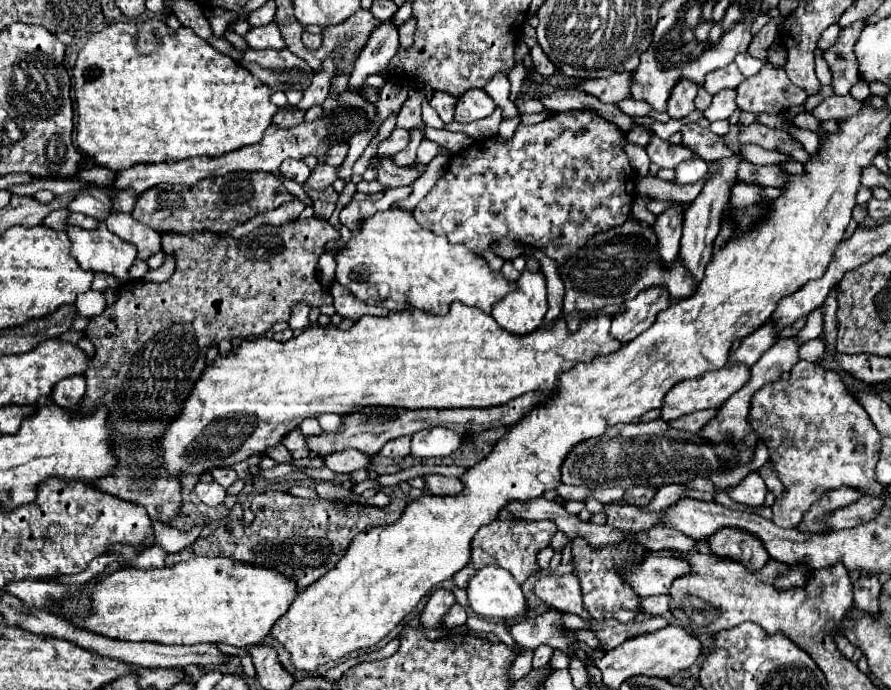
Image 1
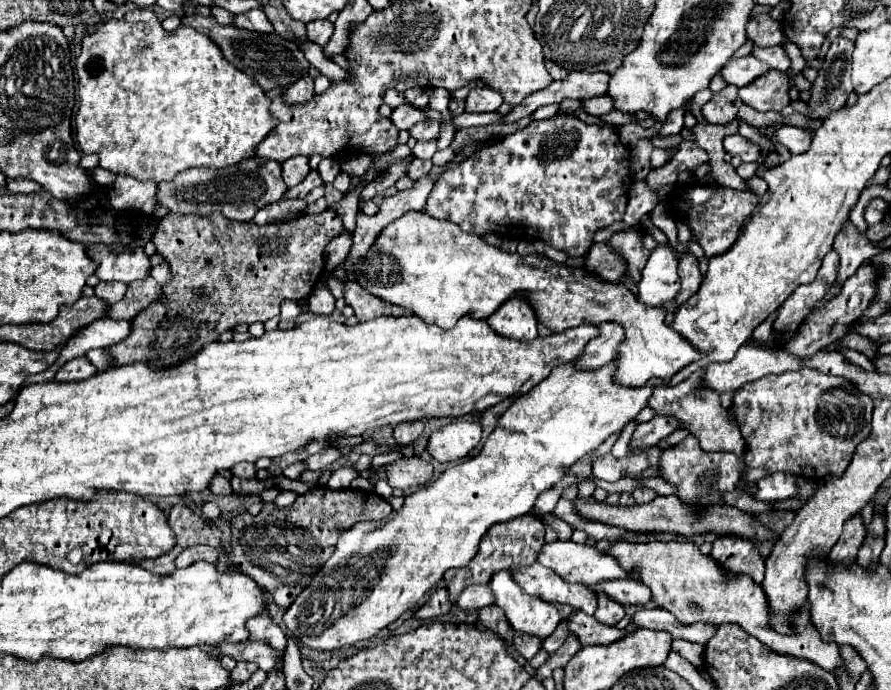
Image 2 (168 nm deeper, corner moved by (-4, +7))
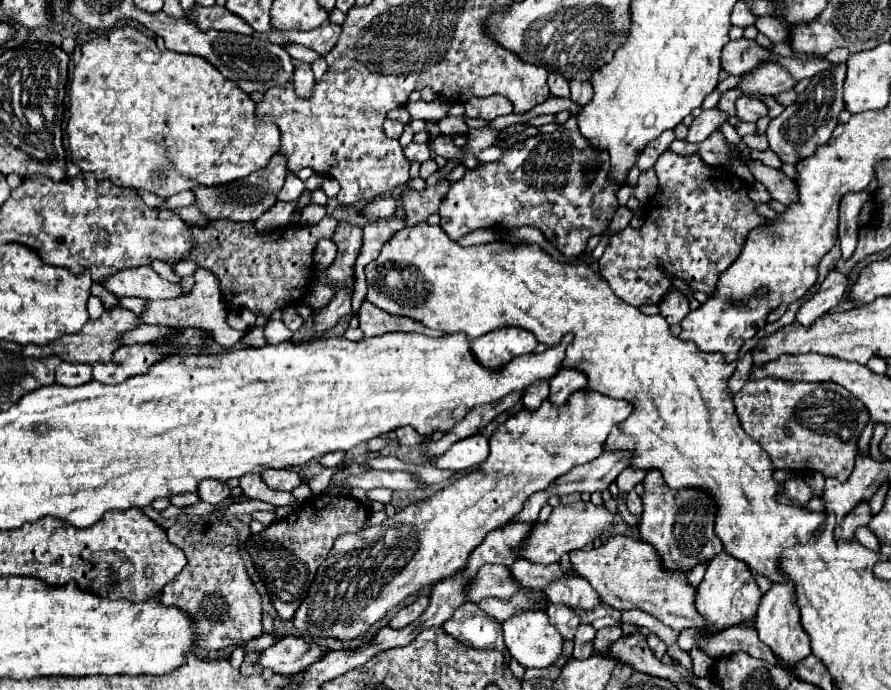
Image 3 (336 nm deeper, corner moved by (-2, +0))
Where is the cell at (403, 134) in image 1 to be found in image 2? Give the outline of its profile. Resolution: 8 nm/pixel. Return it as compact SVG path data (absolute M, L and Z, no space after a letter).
M426 120L426 122L414 124L410 130L410 136L416 140L432 140L432 138L438 138L438 130L440 130L438 122Z

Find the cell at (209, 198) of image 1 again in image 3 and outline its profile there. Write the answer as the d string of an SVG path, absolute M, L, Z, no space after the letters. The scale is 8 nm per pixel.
M276 153L268 167L260 173L252 173L252 177L244 177L244 181L234 181L232 185L220 185L216 189L194 189L196 205L210 217L210 219L222 219L228 217L232 221L256 221L262 213L266 213L274 203L276 195L284 185L284 179L288 175L286 169L286 157Z

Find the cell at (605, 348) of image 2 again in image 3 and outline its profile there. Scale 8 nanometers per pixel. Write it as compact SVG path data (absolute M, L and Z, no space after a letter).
M560 369L556 377L552 377L550 381L550 397L548 401L556 407L564 405L568 401L568 397L574 391L584 389L586 385L586 377L584 373L576 373L576 369Z

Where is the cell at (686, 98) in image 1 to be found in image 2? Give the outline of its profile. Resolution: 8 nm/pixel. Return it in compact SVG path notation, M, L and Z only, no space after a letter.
M680 106L676 110L672 110L668 114L668 118L664 120L662 128L660 128L660 134L680 134L682 128L684 128L684 112L688 110L688 106Z

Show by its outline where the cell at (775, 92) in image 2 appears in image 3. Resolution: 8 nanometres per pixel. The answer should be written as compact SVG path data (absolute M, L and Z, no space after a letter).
M740 97L736 101L736 117L740 121L758 121L764 115L768 115L768 107L760 99Z

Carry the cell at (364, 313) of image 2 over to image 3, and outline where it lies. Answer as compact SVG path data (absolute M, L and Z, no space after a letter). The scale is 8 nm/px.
M364 301L358 313L360 319L360 329L364 331L366 337L378 337L384 333L392 333L392 331L404 331L404 333L422 333L428 337L442 337L444 333L440 331L432 331L424 325L420 325L418 321L412 321L408 317L396 317L396 315L388 315L386 311L374 307L372 303Z

